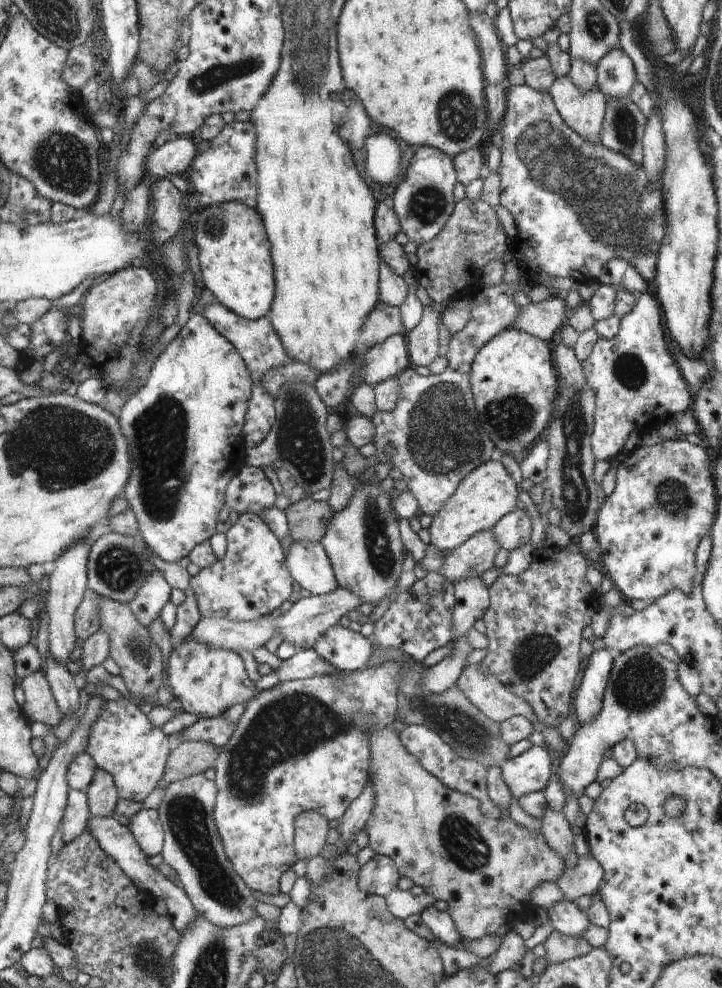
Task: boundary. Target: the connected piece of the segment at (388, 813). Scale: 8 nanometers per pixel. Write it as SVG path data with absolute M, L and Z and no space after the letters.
M392 723L381 727L370 727L365 732L367 733L370 749L369 785L372 787L374 799L372 812L365 824L370 848L378 855L390 857L395 862L400 877L408 876L410 880L414 881L415 885L424 887L424 893L432 894L437 900L445 900L449 906L448 913L453 918L453 923L462 939L478 940L488 935L500 935L503 938L506 933L513 930L517 922L534 920L536 907L531 902L530 891L538 884L542 884L542 882L556 882L565 868L564 861L548 846L544 835L529 832L526 828L517 825L511 818L490 818L481 811L481 804L473 796L462 794L442 784L441 780L432 776L418 762L418 759L403 747L399 737L399 730L393 727Z

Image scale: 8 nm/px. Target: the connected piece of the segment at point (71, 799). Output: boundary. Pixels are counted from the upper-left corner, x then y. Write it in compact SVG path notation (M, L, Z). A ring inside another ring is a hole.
M70 789L61 820L64 842L67 843L80 836L85 831L90 817L91 812L87 794L78 789Z

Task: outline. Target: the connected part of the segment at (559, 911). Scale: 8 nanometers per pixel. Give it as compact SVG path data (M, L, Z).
M566 899L556 901L547 911L553 928L571 937L584 936L586 928L591 924L586 912Z

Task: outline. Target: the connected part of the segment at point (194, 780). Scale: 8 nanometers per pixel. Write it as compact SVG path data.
M204 773L192 775L185 779L174 781L165 789L165 796L157 811L162 828L166 832L161 852L164 864L168 864L180 879L180 886L192 901L194 908L200 915L205 916L212 924L227 929L241 925L258 916L254 907L258 900L252 891L235 871L233 864L226 856L223 842L213 817L217 788L215 781L204 777Z

